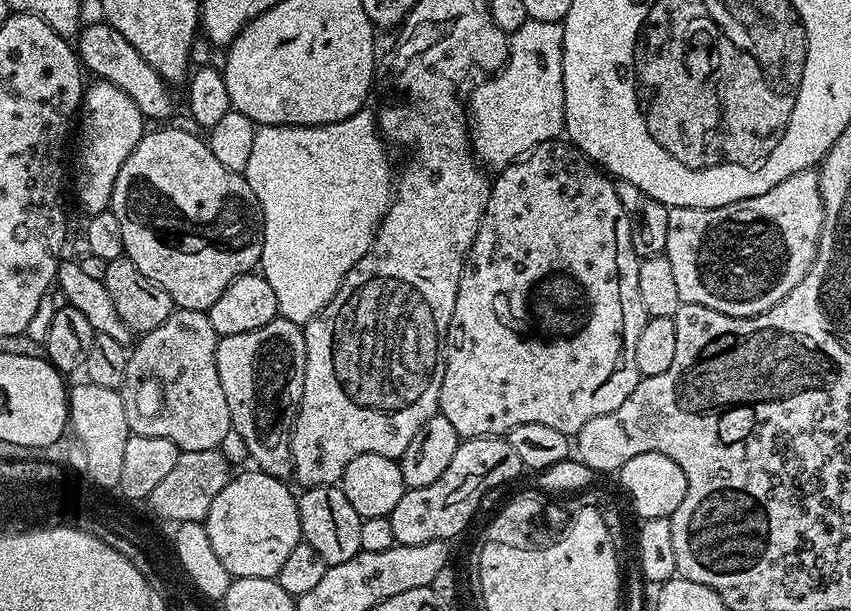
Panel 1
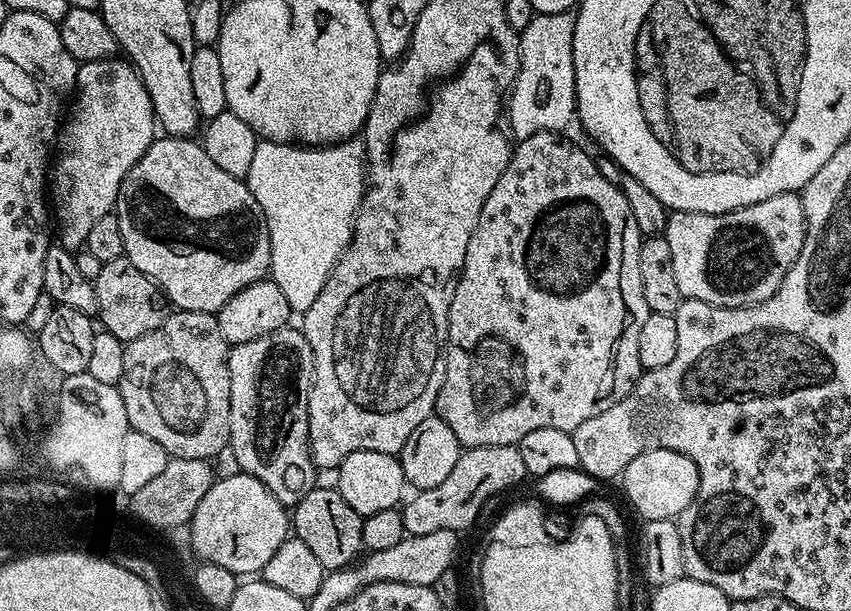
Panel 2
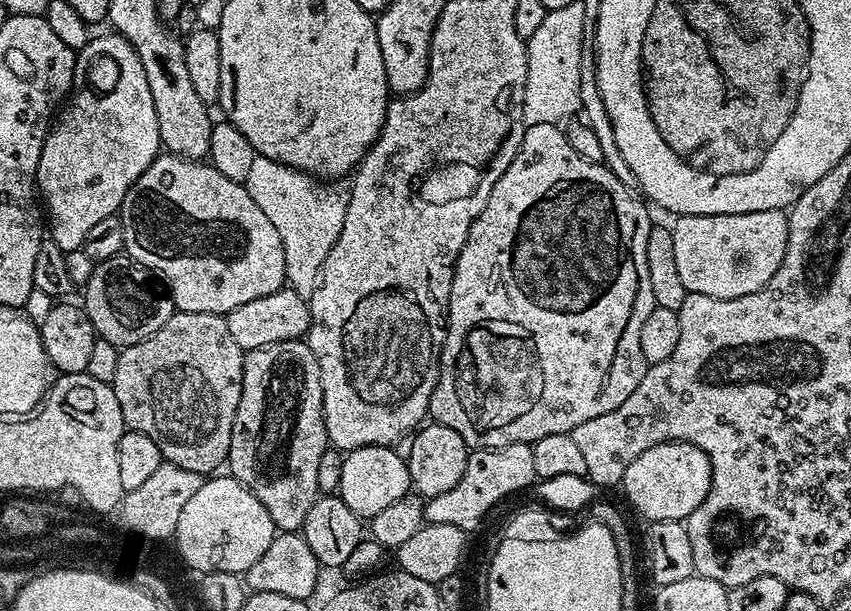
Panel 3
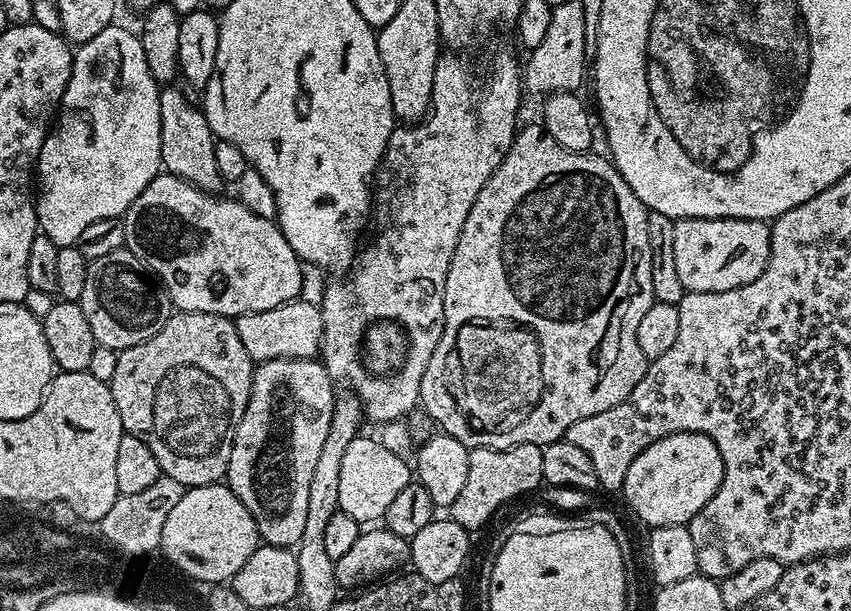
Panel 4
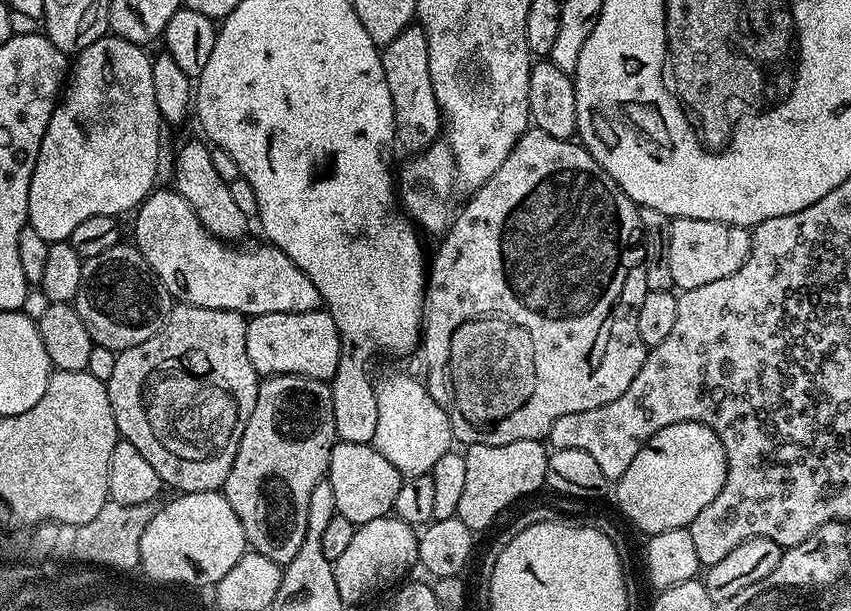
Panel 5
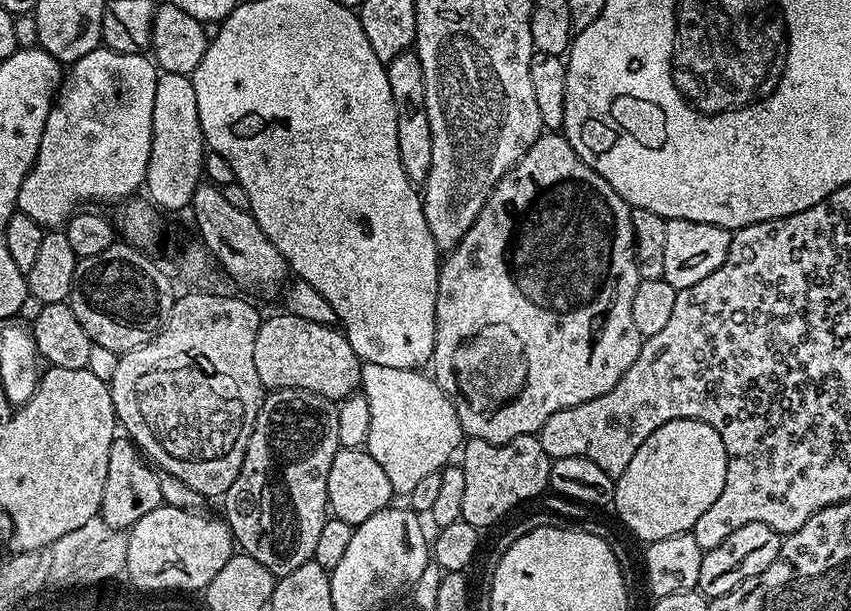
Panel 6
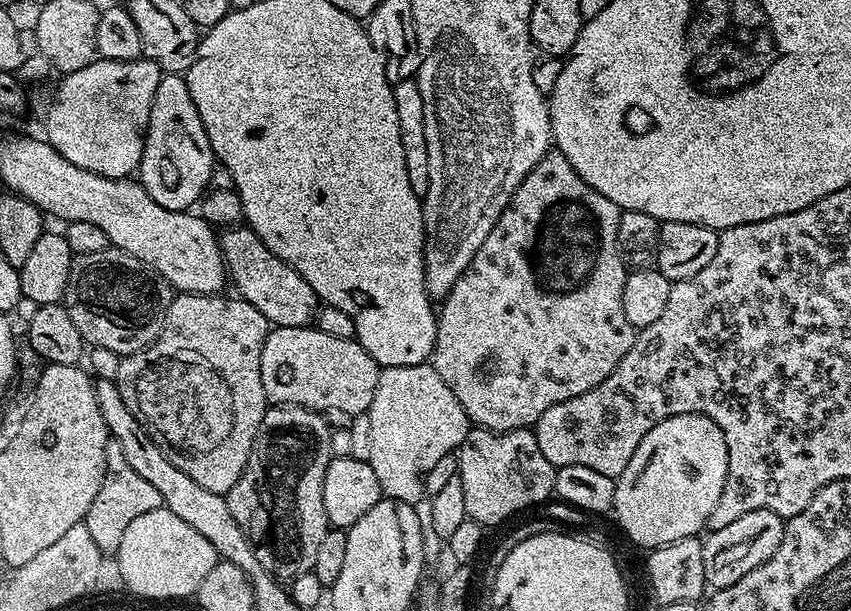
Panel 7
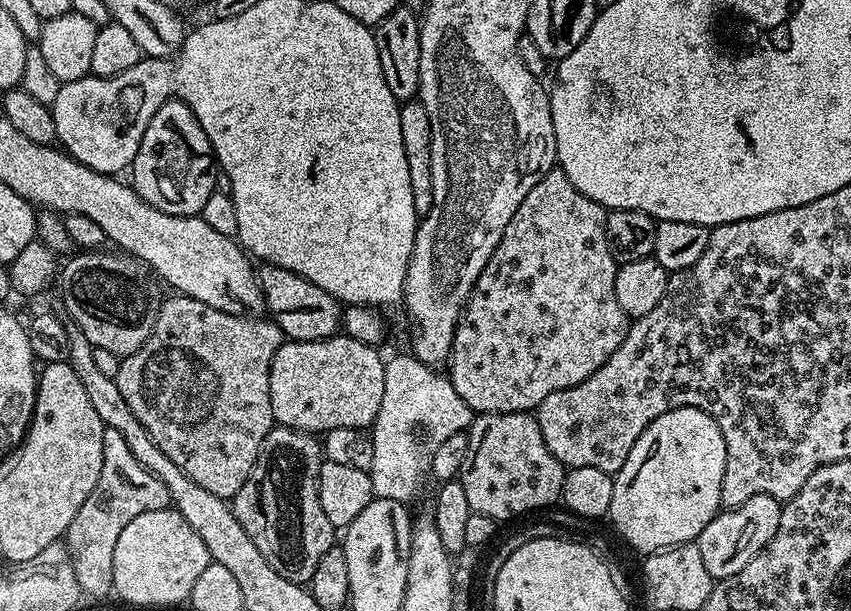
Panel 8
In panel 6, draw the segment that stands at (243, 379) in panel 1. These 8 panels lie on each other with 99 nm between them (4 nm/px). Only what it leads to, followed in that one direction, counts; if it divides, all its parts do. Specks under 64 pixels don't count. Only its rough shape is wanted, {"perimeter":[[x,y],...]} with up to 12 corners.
{"perimeter":[[277,388],[226,490],[233,541],[279,578],[329,519],[335,400]]}

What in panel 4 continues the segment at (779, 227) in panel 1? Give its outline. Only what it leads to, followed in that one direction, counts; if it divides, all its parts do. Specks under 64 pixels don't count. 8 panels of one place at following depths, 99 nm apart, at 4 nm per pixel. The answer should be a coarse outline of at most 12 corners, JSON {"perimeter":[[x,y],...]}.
{"perimeter":[[680,218],[674,263],[689,292],[754,282],[762,220]]}

